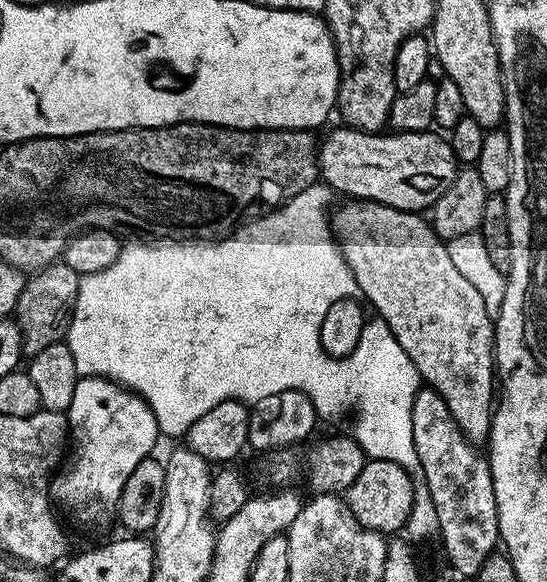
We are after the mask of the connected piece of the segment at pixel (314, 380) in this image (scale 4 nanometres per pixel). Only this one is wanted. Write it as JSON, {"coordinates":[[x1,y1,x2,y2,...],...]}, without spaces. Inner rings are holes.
{"coordinates":[[325,183,310,184,300,194,296,194,285,204,275,207,267,216,254,220,251,224,243,223,240,230,229,232,224,238,213,242,138,242,142,244,129,244,123,247,122,253,116,257,104,270,93,272,80,279,80,290,76,294,76,310,72,314,70,329,64,341,72,350,72,359,76,361,76,370,79,377,104,376,107,380,114,380,123,388,130,389,152,410,158,423,158,431,163,437,185,437,186,432,196,422,196,418,204,418,212,406,220,406,225,400,240,400,247,406,253,406,260,398,268,398,268,394,280,394,284,390,300,390,308,394,312,406,318,411,319,417,338,416,346,407,354,408,358,404,358,421,354,424,352,435,363,452,371,460,391,460,409,474,414,484,414,497,412,510,406,519,405,535,411,541,426,540,438,531,436,506,432,506,432,494,428,494,428,486,424,478,424,470,420,466,420,458,416,454,416,442,412,442,412,402,416,398,420,387,420,377,412,358,404,354,400,342,392,334,392,330,380,318,371,319,364,326,360,334,360,342,356,350,347,356,330,356,320,346,320,322,324,322,324,314,328,314,328,306,345,296,357,297,359,295,358,283,342,257,342,249,332,231,332,220,328,213,331,211,330,196,332,192]]}

